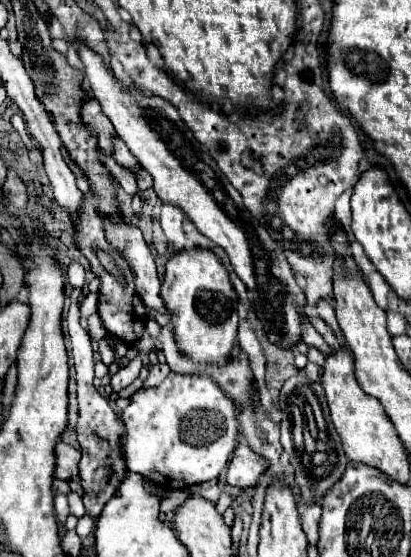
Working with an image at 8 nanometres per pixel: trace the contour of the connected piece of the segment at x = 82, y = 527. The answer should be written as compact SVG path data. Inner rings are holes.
M85 514L85 516L77 522L75 532L77 532L77 534L79 534L79 538L83 540L83 538L87 538L87 536L93 532L93 528L95 528L95 520L91 520L91 516L89 516L89 514Z

